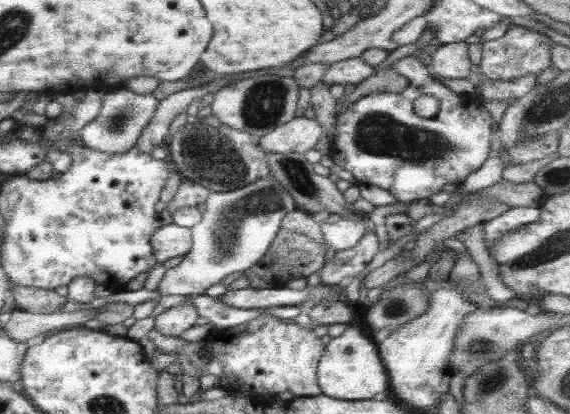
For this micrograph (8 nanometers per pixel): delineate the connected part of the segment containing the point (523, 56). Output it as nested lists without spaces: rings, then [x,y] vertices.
[[[508,26],[502,38],[483,42],[480,62],[477,65],[478,70],[488,79],[500,81],[512,80],[524,75],[537,75],[543,68],[546,68],[546,66],[551,64],[550,55],[548,52],[548,50],[550,50],[550,44],[554,43],[551,42],[546,36],[538,34],[538,32],[526,30],[522,26]]]

